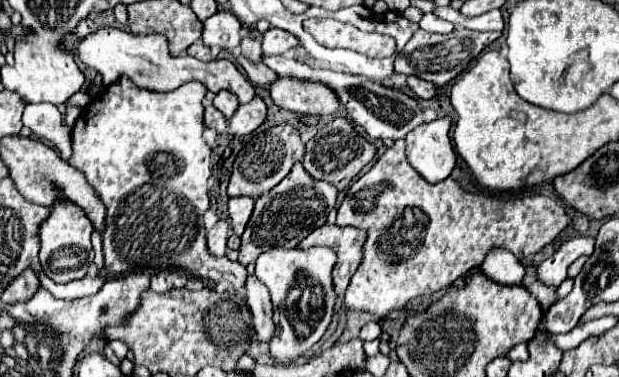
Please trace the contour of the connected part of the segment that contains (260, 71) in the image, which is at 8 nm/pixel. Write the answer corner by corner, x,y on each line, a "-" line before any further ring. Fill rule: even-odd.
235,56
235,58
241,64
241,68
247,72
247,78
255,86
269,86
277,78
277,74
271,68
267,68
263,62
251,62
251,60
243,58
243,56

